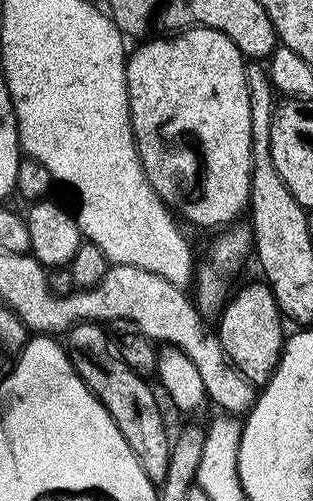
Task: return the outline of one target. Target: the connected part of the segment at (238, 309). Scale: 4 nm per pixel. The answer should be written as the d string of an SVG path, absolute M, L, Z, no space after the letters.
M258 282L247 284L238 292L236 289L222 308L216 324L215 334L221 339L225 357L250 384L265 385L273 377L273 372L281 361L283 345L287 339L287 332L281 329L283 317L269 285Z

